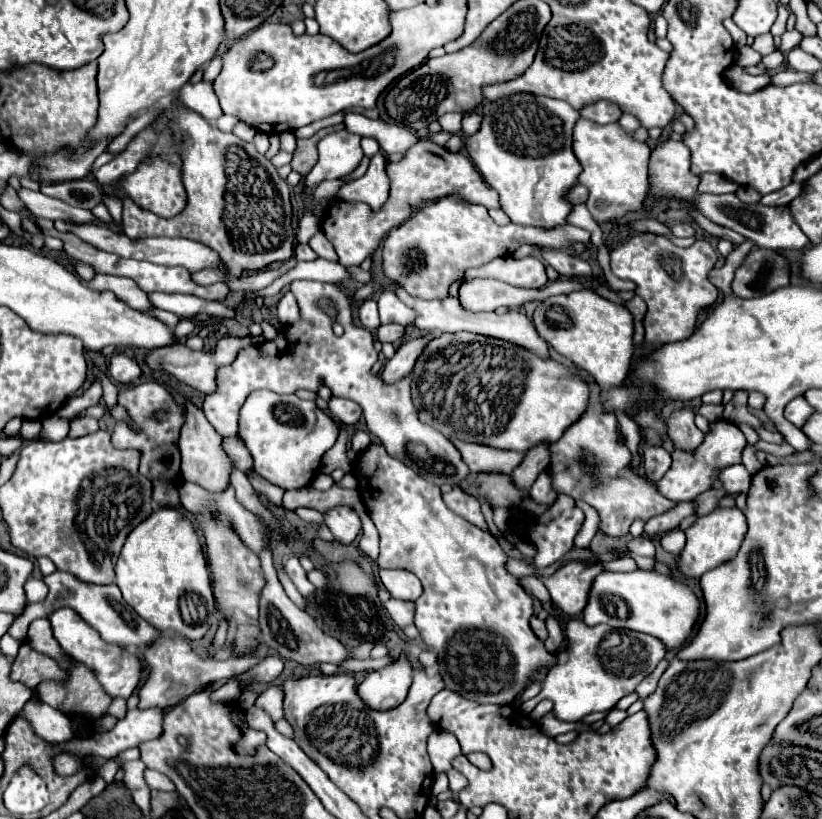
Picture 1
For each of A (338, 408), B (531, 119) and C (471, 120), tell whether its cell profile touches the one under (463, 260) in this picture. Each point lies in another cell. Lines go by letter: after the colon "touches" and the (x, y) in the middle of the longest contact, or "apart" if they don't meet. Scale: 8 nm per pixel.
A: apart
B: touches (537, 226)
C: apart

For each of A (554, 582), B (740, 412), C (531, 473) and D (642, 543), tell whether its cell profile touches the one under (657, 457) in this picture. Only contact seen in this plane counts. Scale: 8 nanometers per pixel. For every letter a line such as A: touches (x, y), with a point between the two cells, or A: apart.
A: apart
B: apart
C: apart
D: apart

